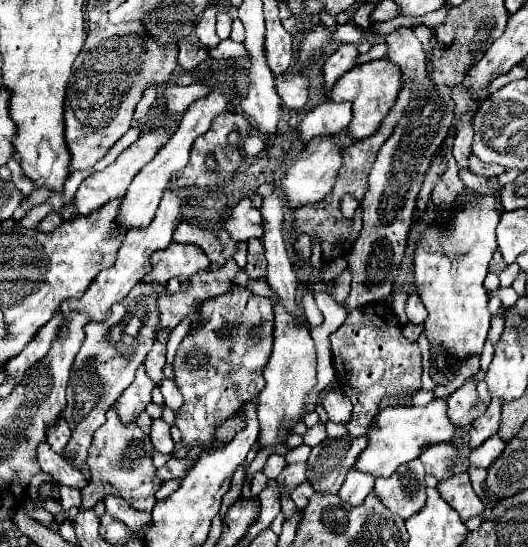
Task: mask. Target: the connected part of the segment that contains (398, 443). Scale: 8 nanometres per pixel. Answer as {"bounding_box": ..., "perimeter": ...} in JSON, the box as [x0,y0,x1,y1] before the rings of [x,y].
{"bounding_box":[354,399,456,477],"perimeter":[[[434,399],[426,407],[386,407],[368,427],[368,447],[358,455],[354,469],[374,477],[390,477],[400,465],[410,463],[422,455],[426,445],[446,443],[454,437],[456,427],[446,415],[446,401]]]}

